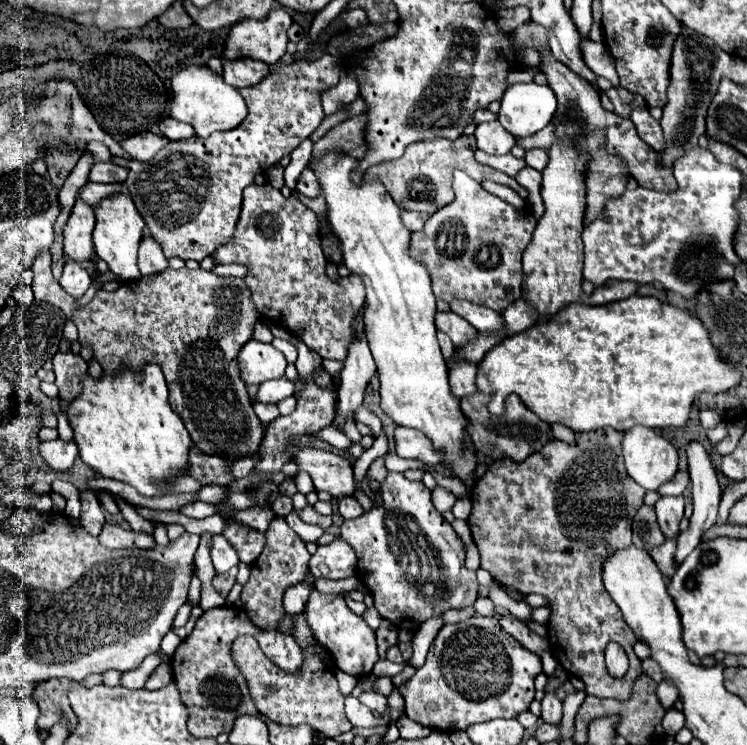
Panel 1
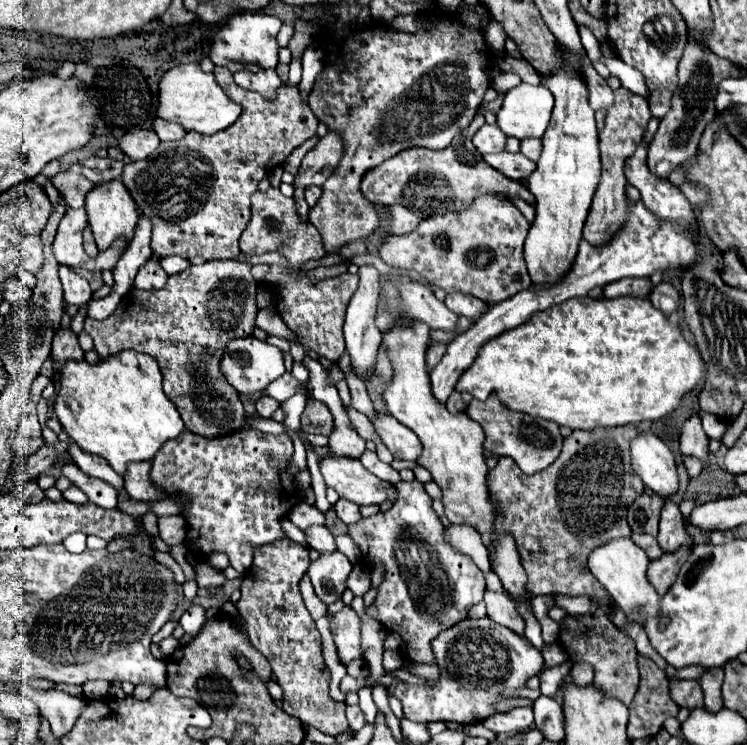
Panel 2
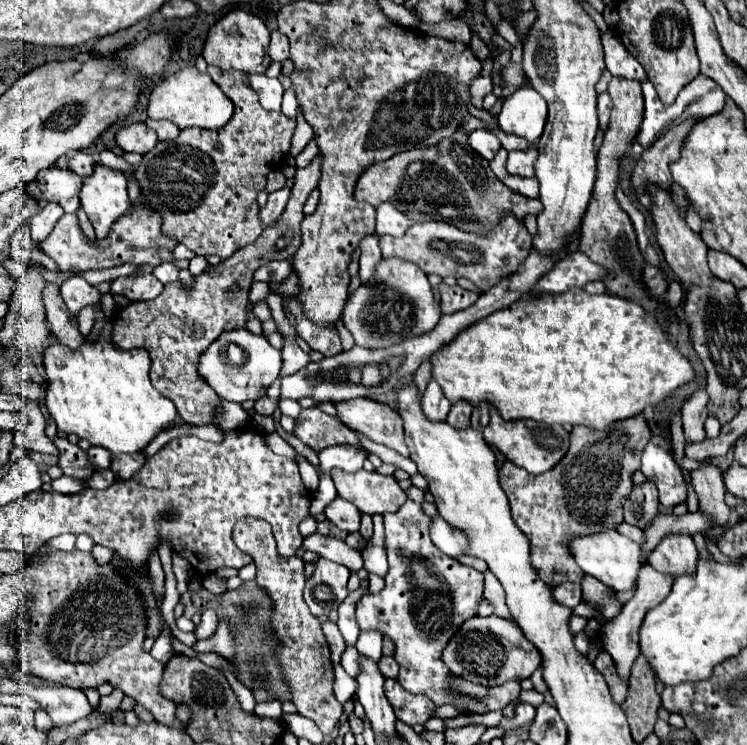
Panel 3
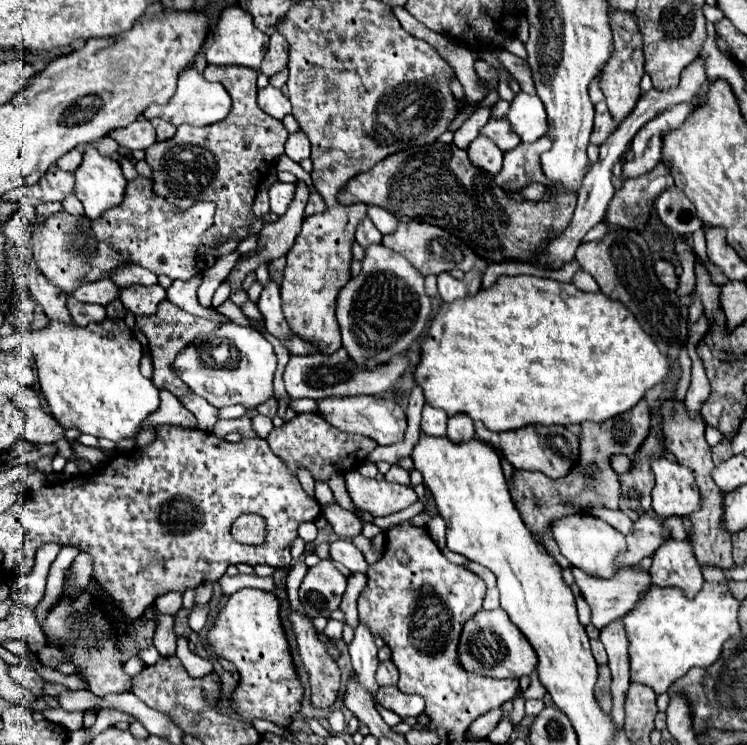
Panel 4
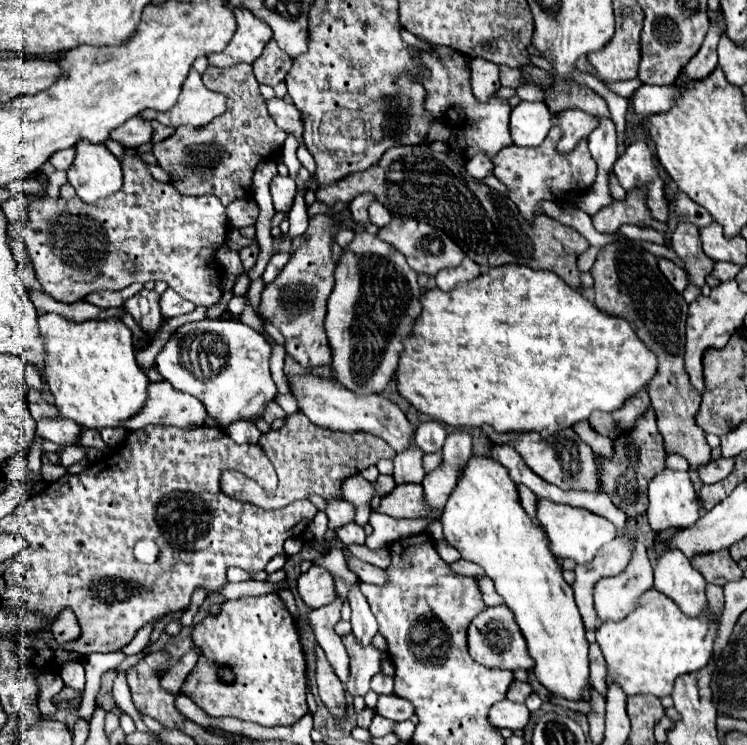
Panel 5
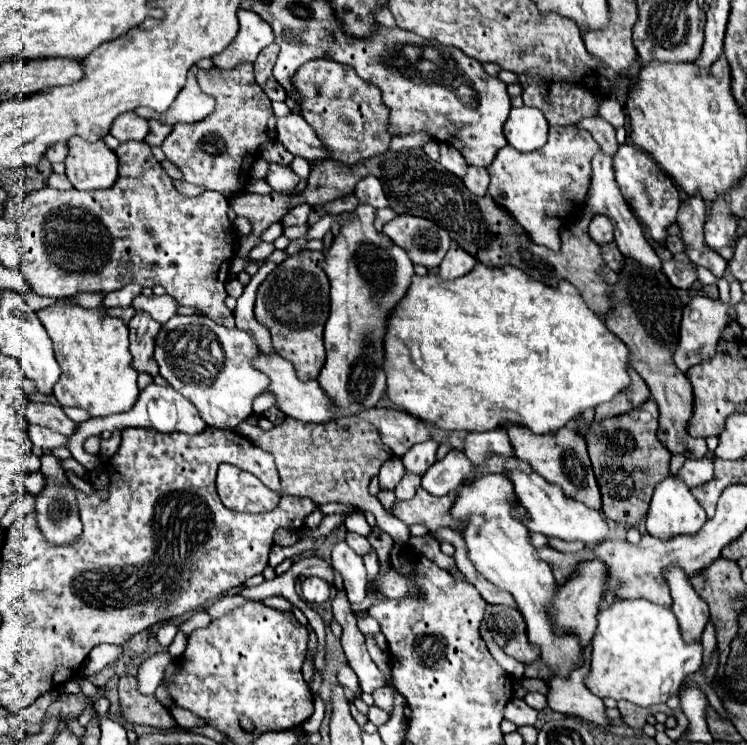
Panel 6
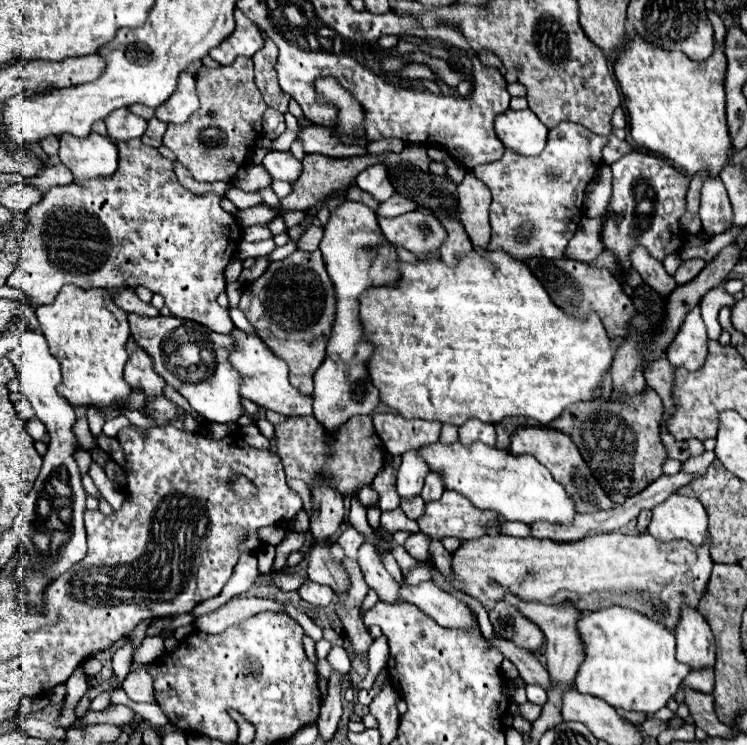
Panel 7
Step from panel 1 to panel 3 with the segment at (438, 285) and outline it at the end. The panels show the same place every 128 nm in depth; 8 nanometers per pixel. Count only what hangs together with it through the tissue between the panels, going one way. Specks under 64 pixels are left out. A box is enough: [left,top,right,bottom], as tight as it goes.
[380,214,532,292]

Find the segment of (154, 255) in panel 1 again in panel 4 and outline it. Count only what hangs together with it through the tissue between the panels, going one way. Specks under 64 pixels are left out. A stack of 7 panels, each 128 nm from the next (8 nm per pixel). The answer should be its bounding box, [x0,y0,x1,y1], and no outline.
[120,284,166,316]

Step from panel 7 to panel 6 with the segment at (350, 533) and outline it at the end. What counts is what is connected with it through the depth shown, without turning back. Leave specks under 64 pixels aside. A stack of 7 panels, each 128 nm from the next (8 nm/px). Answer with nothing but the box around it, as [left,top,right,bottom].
[332,540,366,602]

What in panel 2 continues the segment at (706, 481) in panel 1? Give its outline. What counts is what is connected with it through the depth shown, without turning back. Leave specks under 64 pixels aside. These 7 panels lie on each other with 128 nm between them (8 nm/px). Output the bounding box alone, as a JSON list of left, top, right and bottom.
[646,414,710,596]

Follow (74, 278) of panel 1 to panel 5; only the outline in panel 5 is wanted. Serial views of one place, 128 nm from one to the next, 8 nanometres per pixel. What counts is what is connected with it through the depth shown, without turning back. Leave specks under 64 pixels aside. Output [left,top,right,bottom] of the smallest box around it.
[86,284,144,308]

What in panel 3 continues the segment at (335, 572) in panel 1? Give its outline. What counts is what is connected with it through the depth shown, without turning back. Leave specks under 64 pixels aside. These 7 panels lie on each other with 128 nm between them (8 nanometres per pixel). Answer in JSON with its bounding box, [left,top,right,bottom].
[304,558,348,616]

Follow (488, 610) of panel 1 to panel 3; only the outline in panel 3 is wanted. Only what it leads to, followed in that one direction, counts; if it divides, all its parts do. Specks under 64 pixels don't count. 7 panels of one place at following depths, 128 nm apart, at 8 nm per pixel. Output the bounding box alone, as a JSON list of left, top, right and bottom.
[484,570,510,618]

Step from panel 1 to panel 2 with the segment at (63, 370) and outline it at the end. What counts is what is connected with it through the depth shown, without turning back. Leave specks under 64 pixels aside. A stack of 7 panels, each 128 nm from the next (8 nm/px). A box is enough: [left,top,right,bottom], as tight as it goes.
[52,328,84,366]

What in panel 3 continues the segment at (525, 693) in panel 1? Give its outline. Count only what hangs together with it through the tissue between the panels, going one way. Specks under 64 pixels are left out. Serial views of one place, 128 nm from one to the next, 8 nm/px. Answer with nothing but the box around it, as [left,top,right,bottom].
[384,614,540,726]

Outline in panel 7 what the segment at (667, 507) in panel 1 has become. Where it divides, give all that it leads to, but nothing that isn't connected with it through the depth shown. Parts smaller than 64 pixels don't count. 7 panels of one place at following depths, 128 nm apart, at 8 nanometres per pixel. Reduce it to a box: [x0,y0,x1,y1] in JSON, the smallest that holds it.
[676,610,714,670]

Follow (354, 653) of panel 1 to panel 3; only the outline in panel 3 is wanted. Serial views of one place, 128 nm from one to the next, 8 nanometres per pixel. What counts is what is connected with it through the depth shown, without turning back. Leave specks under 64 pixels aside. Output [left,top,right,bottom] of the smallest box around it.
[338,588,364,644]

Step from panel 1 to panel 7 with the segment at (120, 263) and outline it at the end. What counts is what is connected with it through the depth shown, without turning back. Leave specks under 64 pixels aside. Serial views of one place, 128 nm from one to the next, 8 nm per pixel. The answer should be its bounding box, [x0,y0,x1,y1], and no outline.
[58,132,118,180]

